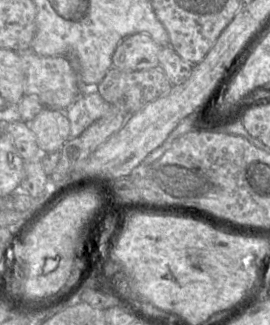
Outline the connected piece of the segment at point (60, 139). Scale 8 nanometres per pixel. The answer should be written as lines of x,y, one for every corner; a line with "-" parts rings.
44,108
29,125
41,153
60,151
70,138
70,122
65,111

